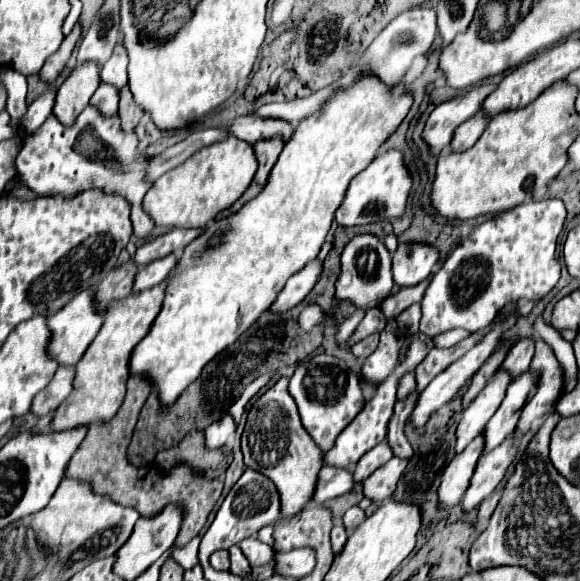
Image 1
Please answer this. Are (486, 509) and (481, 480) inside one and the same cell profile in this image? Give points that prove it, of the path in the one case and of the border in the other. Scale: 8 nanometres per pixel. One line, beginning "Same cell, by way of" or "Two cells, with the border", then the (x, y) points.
Two cells, with the border (477, 509), (481, 505), (481, 503), (485, 501), (485, 499), (489, 498), (491, 494), (496, 490)

